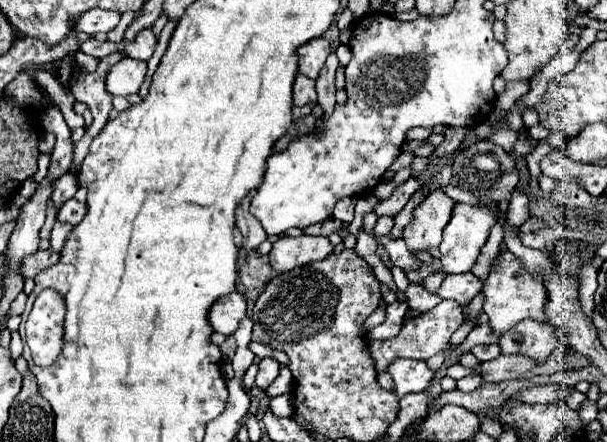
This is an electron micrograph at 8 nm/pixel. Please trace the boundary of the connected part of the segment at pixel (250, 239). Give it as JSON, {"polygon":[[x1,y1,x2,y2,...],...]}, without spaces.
{"polygon":[[245,197,245,201,241,201,241,205,237,207,237,229,243,233,243,249,239,249,241,263,251,249,259,247,259,243,267,239,267,233,265,229,261,229,261,223,249,213,249,201,251,197]]}

